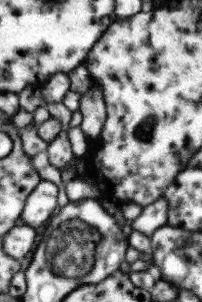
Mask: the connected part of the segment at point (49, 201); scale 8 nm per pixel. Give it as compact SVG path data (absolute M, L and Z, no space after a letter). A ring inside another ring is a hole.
M40 180L26 196L21 221L34 229L41 224L44 225L47 217L56 209L56 194L60 189L61 186L55 183Z

